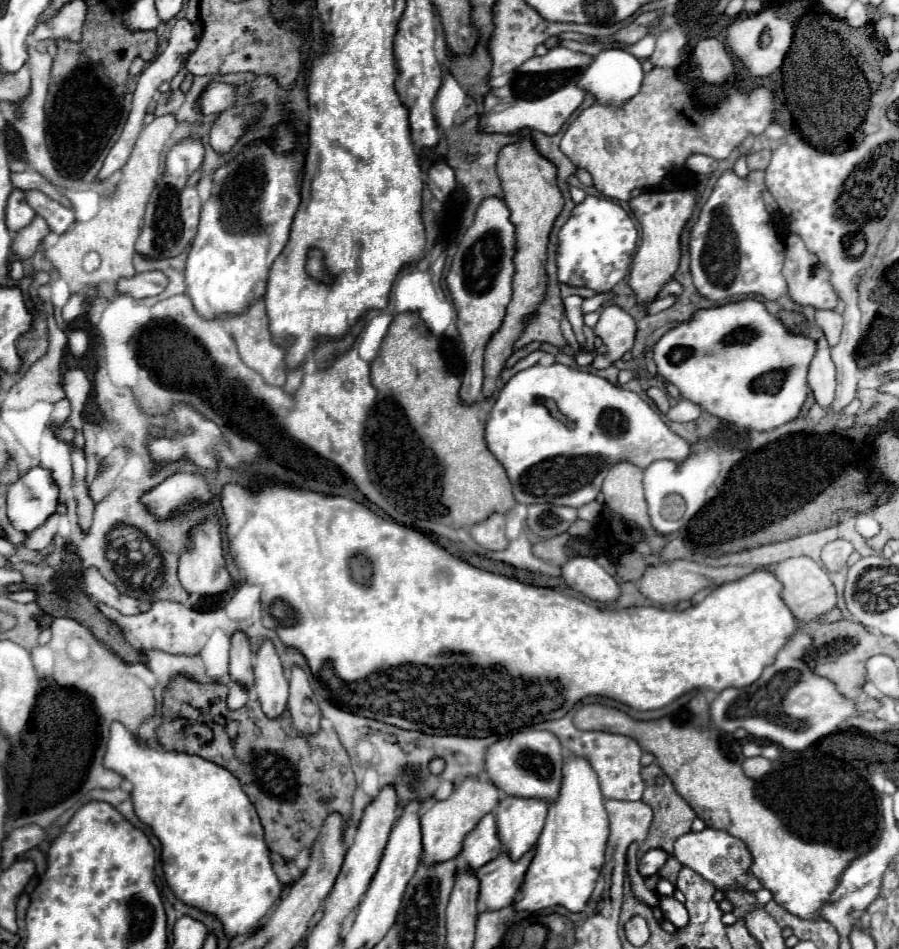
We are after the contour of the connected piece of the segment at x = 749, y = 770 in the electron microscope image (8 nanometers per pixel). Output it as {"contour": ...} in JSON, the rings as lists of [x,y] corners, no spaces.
{"contour":[[[749,757],[749,759],[743,761],[743,771],[745,771],[745,775],[749,775],[751,779],[763,777],[769,769],[771,769],[771,761],[765,759],[765,757]]]}

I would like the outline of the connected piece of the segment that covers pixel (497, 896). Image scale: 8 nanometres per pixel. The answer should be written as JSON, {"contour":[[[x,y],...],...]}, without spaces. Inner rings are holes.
{"contour":[[[503,849],[497,859],[493,859],[491,863],[483,865],[477,871],[481,883],[479,897],[485,909],[495,911],[515,901],[519,887],[523,885],[523,875],[531,865],[531,859],[533,859],[533,851],[527,851],[521,859],[513,861],[509,853]]]}

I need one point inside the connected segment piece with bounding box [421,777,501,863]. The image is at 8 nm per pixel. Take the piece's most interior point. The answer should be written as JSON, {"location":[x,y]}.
{"location":[445,824]}

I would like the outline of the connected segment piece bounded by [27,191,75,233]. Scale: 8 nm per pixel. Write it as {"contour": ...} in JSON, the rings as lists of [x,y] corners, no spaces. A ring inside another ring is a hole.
{"contour":[[[27,191],[27,203],[37,211],[39,217],[43,217],[47,221],[49,229],[55,233],[67,231],[75,221],[75,213],[71,207],[65,207],[65,205],[49,199],[41,191]]]}

